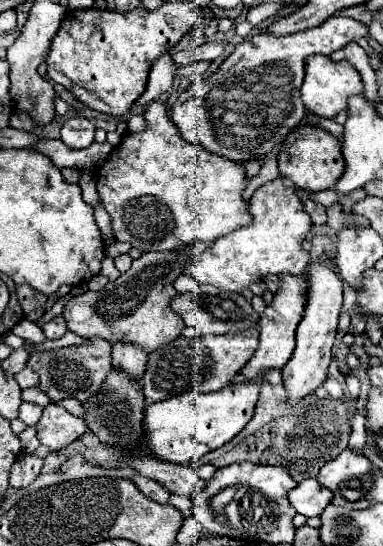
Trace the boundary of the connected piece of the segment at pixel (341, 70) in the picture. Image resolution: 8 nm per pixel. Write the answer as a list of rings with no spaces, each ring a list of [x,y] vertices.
[[[312,54],[306,58],[304,72],[306,72],[306,76],[304,76],[304,84],[300,88],[300,98],[306,106],[306,110],[314,112],[320,118],[336,116],[338,112],[346,110],[348,96],[364,92],[364,84],[362,84],[360,74],[356,74],[356,70],[348,62],[332,62],[324,54]]]

